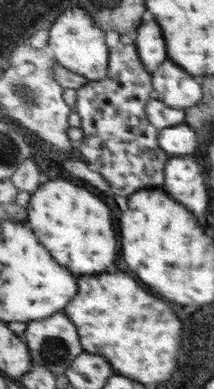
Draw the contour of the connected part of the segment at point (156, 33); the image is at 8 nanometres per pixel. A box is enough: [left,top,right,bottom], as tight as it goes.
[137,18,168,72]

